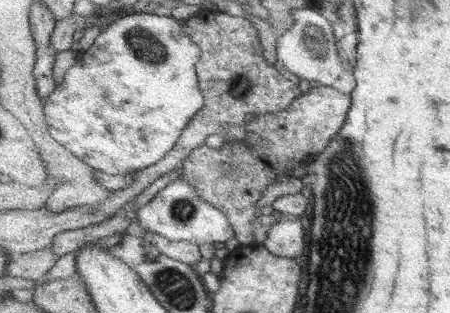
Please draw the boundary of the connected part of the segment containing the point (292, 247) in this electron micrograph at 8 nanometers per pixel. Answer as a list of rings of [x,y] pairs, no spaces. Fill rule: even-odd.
[[[301,219],[278,220],[270,227],[265,244],[276,256],[298,258],[306,250],[306,228]]]

